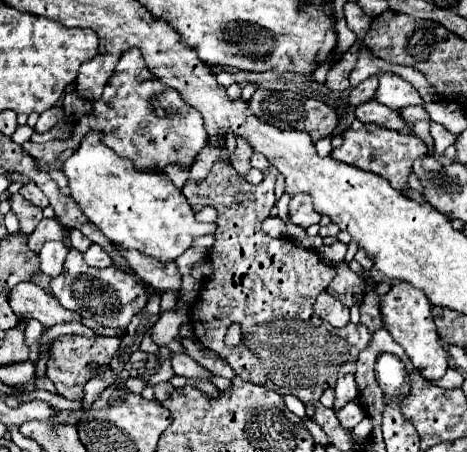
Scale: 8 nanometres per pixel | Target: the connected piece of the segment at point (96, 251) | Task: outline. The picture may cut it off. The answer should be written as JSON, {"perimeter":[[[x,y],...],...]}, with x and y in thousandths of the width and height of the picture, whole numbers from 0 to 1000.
{"perimeter":[[[193,542],[193,551],[180,560],[180,577],[193,586],[193,591],[236,591],[240,586],[240,573],[231,569],[231,560],[210,546],[210,542]]]}

